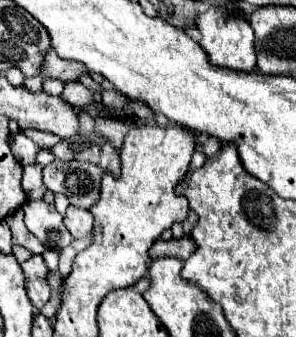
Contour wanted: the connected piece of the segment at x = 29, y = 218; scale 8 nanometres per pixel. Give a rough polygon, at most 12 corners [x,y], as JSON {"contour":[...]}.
{"contour":[[26,201],[24,223],[48,249],[72,243],[54,205]]}

